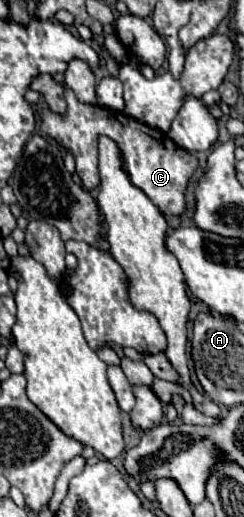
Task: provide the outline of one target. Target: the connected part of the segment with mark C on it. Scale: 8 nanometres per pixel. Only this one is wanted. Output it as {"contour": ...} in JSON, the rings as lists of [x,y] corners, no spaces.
{"contour":[[[65,89],[65,99],[67,99],[67,117],[59,119],[59,115],[55,115],[53,111],[47,111],[43,115],[41,129],[45,135],[55,137],[75,157],[77,175],[81,177],[85,189],[95,189],[101,183],[97,139],[105,135],[117,143],[123,161],[123,171],[127,173],[129,181],[135,187],[139,187],[159,207],[163,215],[181,217],[187,213],[187,199],[185,199],[187,185],[191,175],[199,169],[199,159],[195,155],[183,151],[167,133],[153,129],[145,123],[139,123],[137,119],[131,119],[121,111],[107,109],[105,115],[103,107],[81,103],[71,89]]]}

